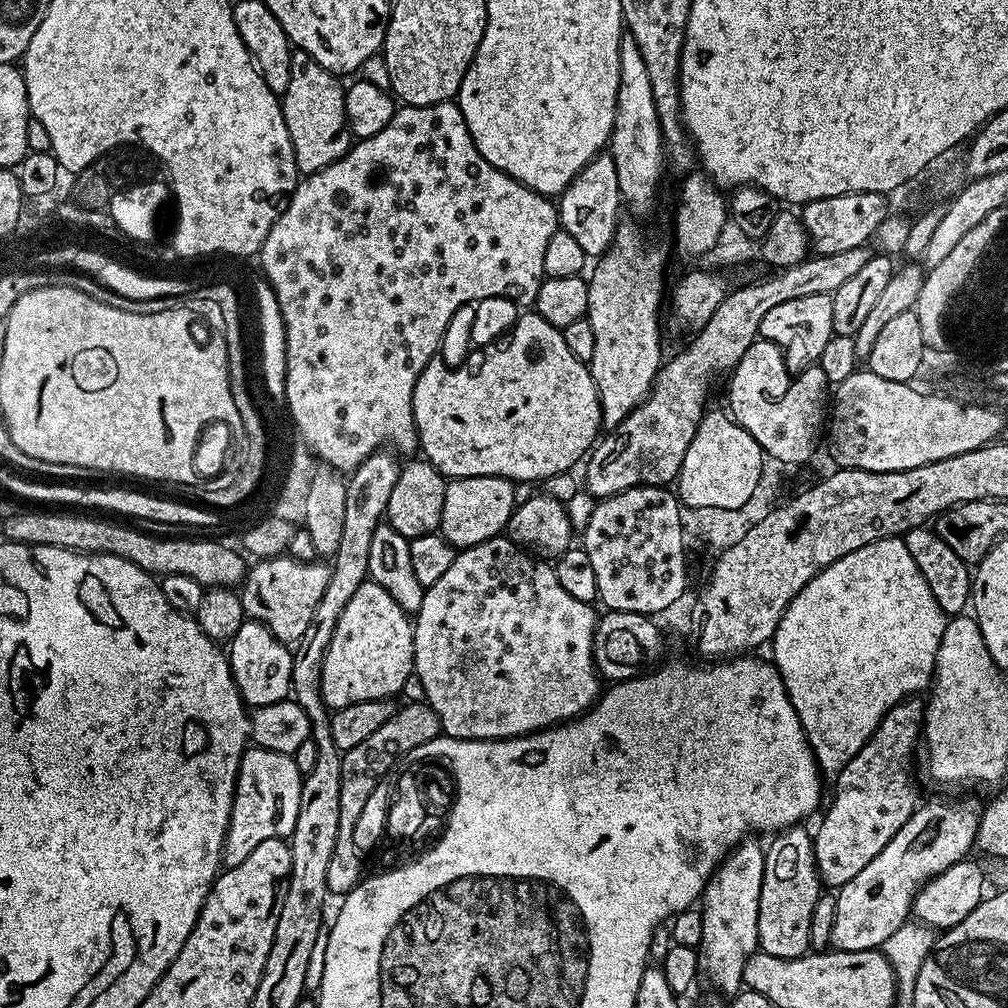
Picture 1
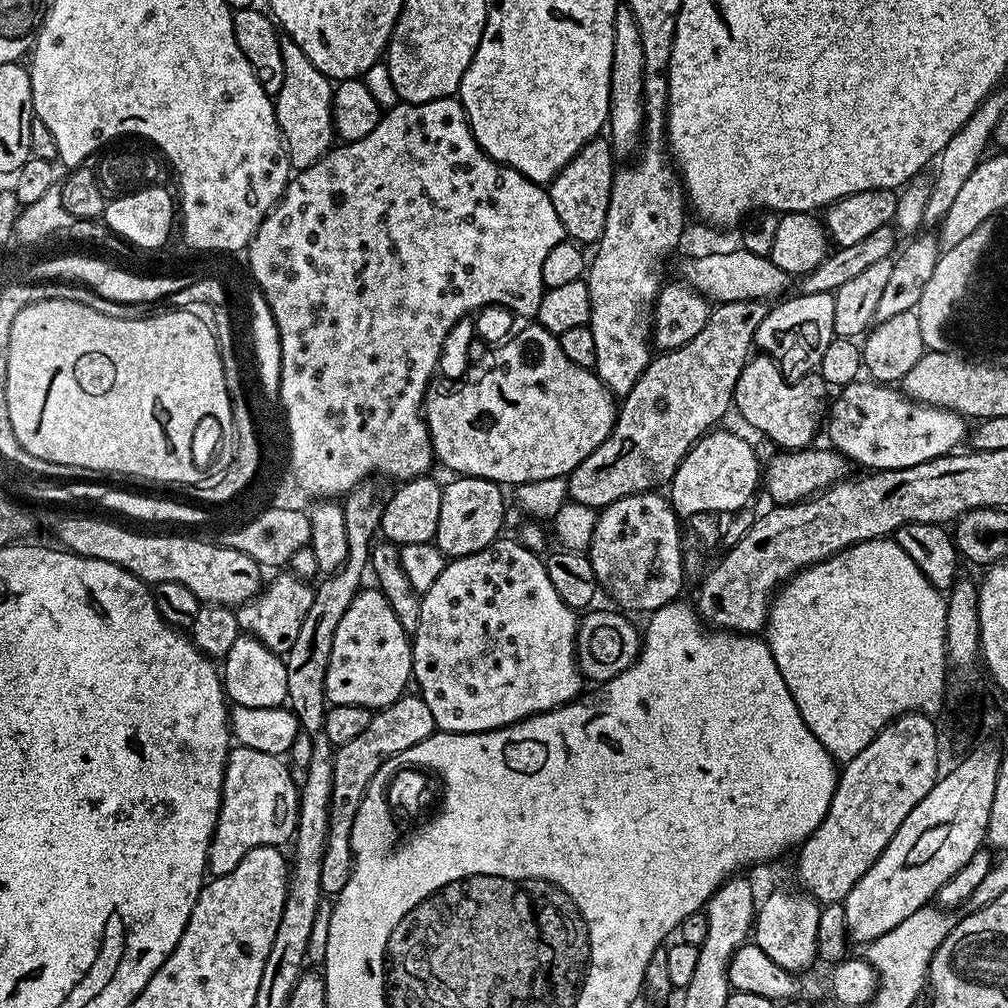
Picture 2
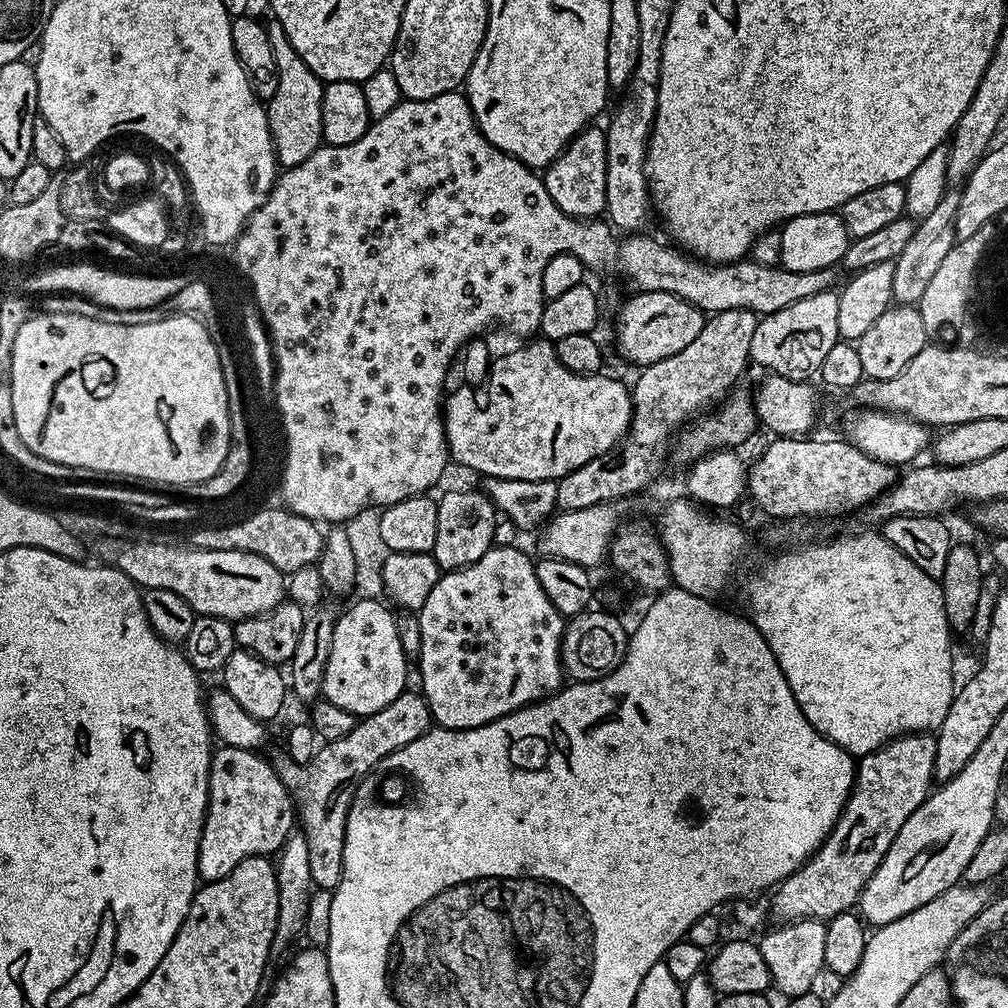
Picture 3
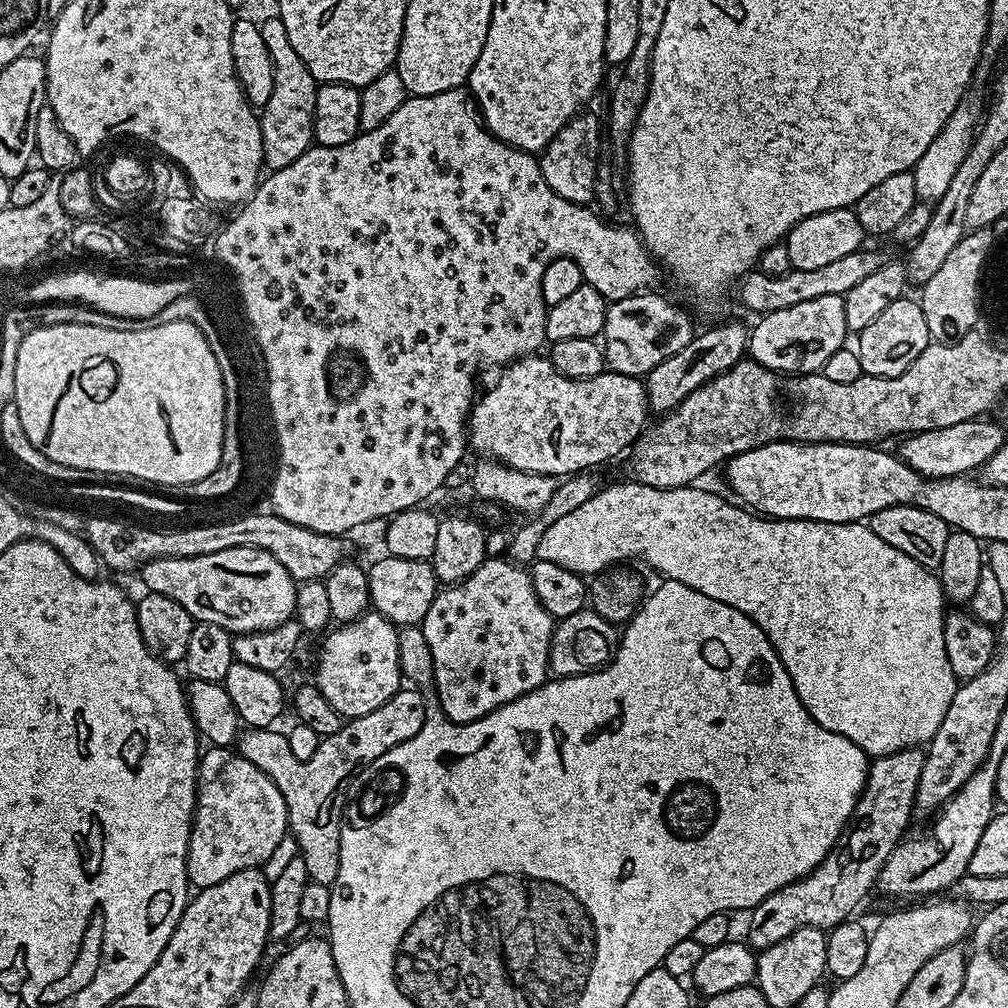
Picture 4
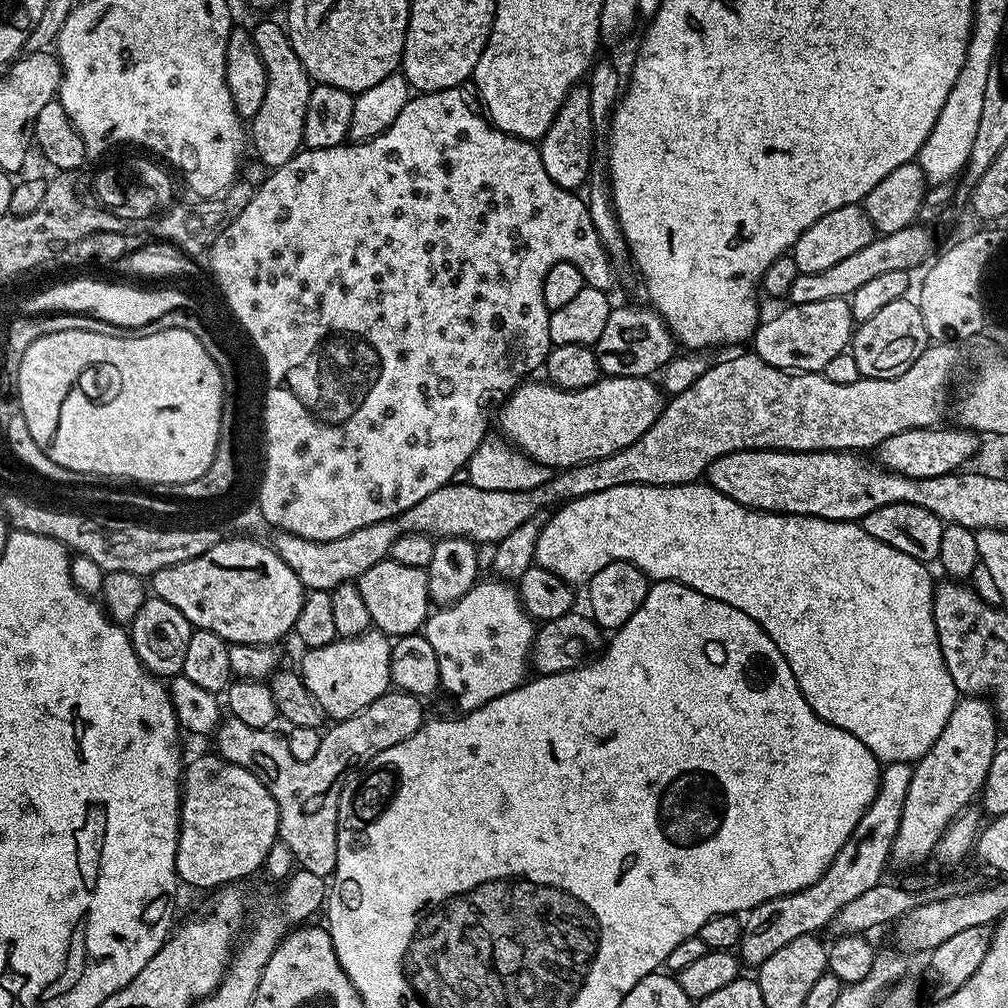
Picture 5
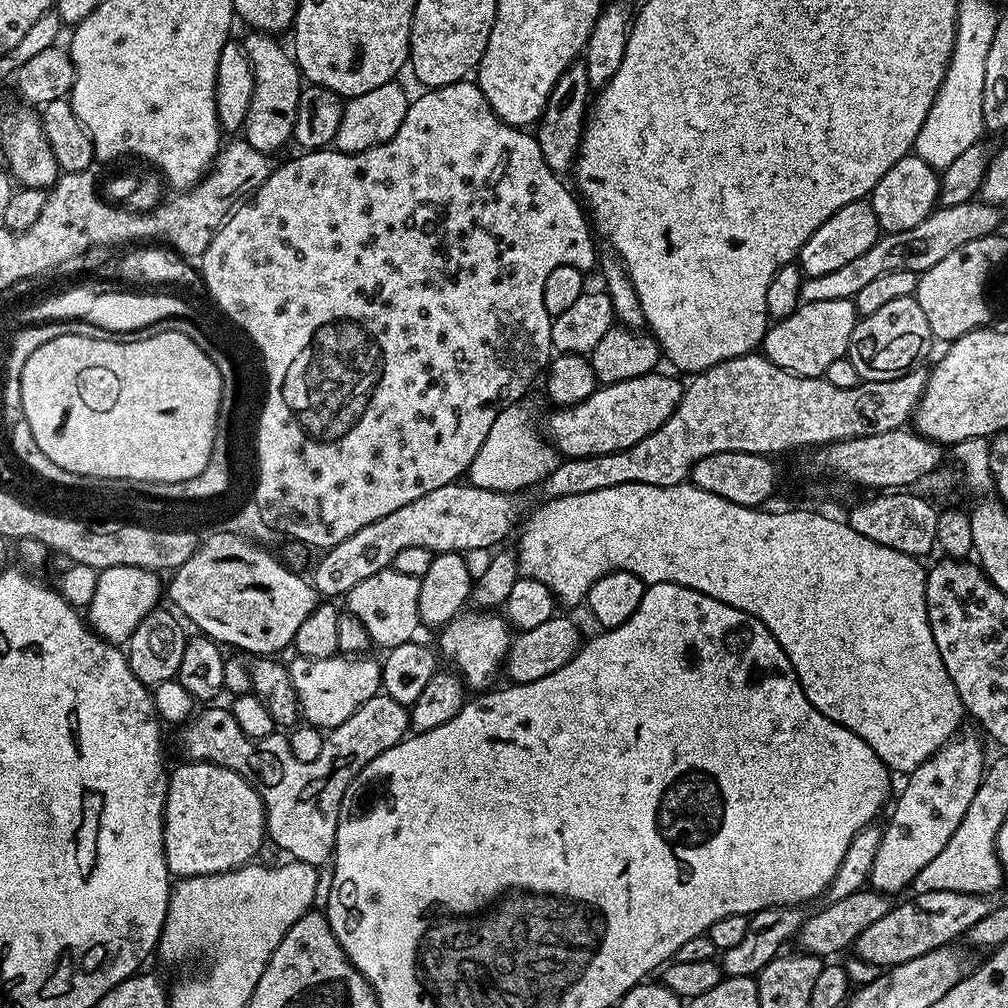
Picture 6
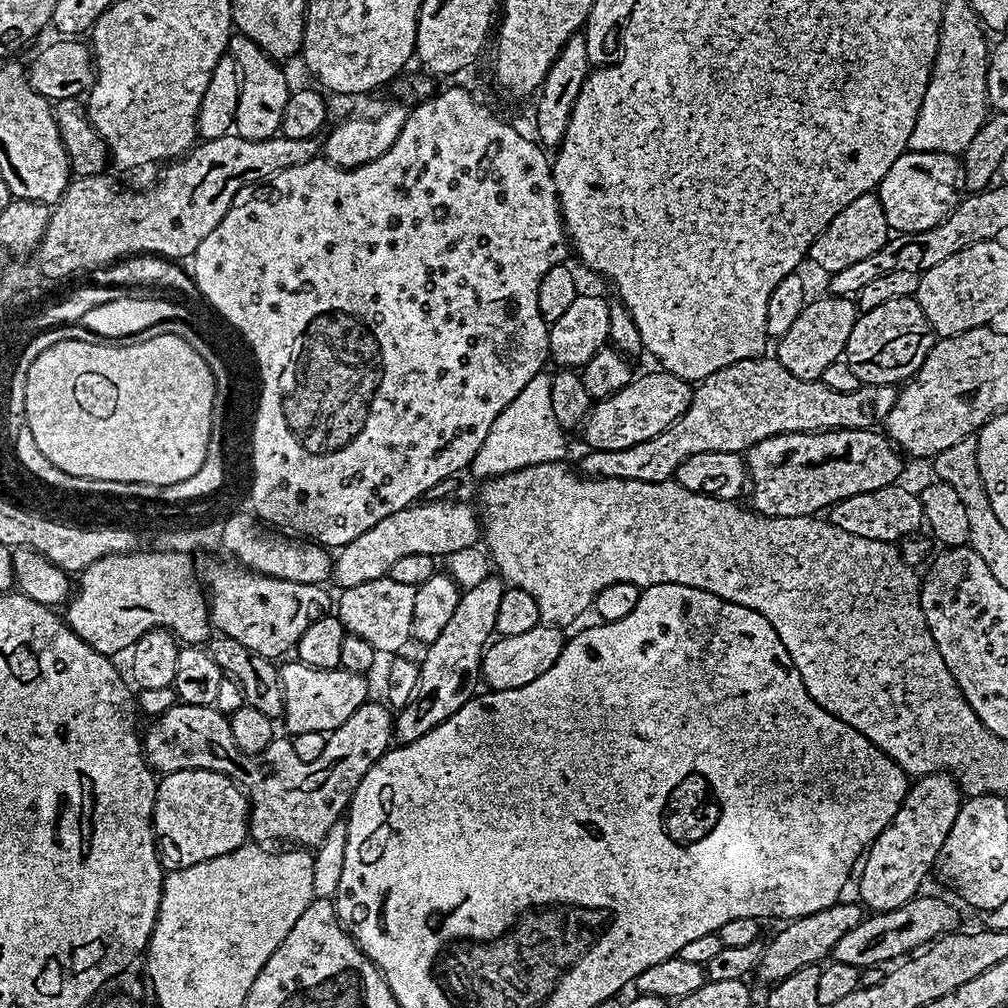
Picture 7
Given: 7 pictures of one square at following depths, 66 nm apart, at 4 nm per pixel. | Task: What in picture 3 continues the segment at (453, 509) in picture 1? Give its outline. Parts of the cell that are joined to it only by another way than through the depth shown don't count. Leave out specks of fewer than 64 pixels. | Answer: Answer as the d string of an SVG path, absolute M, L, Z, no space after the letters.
M483 491L448 492L439 497L436 505L438 510L438 535L434 537L434 546L430 555L438 562L444 572L453 572L459 568L470 566L486 554L494 545L494 526L498 519L492 499Z

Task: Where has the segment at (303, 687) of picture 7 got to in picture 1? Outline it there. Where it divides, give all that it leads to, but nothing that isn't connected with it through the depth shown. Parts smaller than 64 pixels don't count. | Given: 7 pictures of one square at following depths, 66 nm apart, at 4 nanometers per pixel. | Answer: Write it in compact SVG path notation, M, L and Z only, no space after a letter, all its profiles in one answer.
M366 582L362 586L358 586L358 590L354 590L354 596L346 602L346 610L342 610L342 614L338 618L338 626L334 626L334 634L330 638L330 646L324 654L322 662L322 674L320 675L320 689L322 690L322 698L329 709L335 710L342 706L350 706L354 702L366 702L367 700L386 700L395 697L395 692L400 692L407 682L408 676L413 675L414 665L412 663L412 630L414 624L410 619L409 613L402 611L398 606L398 602L394 602L394 598L390 598L390 594L386 594L386 590L382 590L382 586Z

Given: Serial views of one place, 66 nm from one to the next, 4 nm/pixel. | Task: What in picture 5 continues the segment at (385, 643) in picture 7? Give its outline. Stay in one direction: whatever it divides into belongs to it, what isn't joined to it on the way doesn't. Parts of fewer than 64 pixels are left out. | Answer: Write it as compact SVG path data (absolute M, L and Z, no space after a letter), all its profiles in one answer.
M379 560L358 581L362 602L370 610L372 628L389 638L414 636L423 629L430 615L428 599L428 570L416 566L401 566L393 560Z

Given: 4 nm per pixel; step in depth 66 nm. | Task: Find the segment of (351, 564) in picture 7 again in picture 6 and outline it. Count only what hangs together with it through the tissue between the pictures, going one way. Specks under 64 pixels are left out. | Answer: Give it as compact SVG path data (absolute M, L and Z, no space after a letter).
M467 482L438 486L438 490L430 490L430 494L414 498L414 502L406 502L406 506L386 514L386 518L378 518L378 522L370 522L370 526L362 526L362 530L358 530L358 534L350 534L346 542L338 542L327 549L310 575L310 583L321 597L343 597L351 588L358 586L358 582L391 568L395 556L407 548L425 548L433 554L495 549L503 545L500 543L511 532L516 519L518 522L526 510L533 507L534 501L528 495L527 491L482 490Z

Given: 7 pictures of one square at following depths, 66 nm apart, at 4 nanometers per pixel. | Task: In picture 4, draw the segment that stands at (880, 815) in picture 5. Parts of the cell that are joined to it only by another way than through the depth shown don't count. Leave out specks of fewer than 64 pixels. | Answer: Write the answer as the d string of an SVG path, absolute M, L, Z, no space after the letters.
M915 747L877 756L869 763L868 781L864 784L864 795L856 804L856 815L852 817L846 831L830 850L830 854L826 854L823 862L810 875L803 876L798 882L790 882L790 886L782 886L782 890L770 894L757 908L751 909L752 921L748 924L746 940L753 949L763 950L774 946L774 942L782 942L782 938L790 938L794 930L833 928L855 913L852 911L867 898L868 891L877 887L882 866L886 866L890 854L907 833L904 831L907 830L912 816L914 817L918 778L922 778L923 761L924 752L919 747Z

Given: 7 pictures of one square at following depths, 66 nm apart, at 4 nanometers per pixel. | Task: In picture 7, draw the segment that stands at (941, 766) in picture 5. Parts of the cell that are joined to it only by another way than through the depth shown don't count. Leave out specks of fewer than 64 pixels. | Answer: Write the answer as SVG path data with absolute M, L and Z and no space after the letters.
M938 772L919 777L909 787L902 806L898 806L898 814L894 814L888 828L882 830L882 834L878 834L876 841L868 847L859 869L858 900L869 913L898 910L917 897L928 872L930 876L933 871L961 803L957 785L947 775Z

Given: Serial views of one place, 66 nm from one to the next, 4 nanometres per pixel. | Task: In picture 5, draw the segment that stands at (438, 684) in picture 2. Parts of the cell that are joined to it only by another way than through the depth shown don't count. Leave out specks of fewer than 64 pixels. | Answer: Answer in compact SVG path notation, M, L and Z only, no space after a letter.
M491 578L492 580L481 579L466 594L462 594L462 598L458 598L458 602L453 604L445 604L437 607L435 611L425 620L422 634L430 642L430 646L434 650L434 655L438 658L438 674L440 675L440 688L448 691L448 696L461 708L464 712L476 712L479 708L495 705L498 698L502 698L502 694L510 694L510 690L514 690L519 684L525 683L526 677L530 672L530 657L532 655L532 643L536 637L537 625L534 623L528 612L520 605L520 593L507 580L499 578Z

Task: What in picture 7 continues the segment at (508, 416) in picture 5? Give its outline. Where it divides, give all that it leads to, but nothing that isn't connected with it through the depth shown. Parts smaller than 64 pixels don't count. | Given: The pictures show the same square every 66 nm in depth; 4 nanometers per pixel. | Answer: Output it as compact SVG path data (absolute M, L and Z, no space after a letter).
M663 370L637 375L618 394L595 401L591 412L584 417L584 440L592 450L626 450L662 434L690 406L693 385Z

